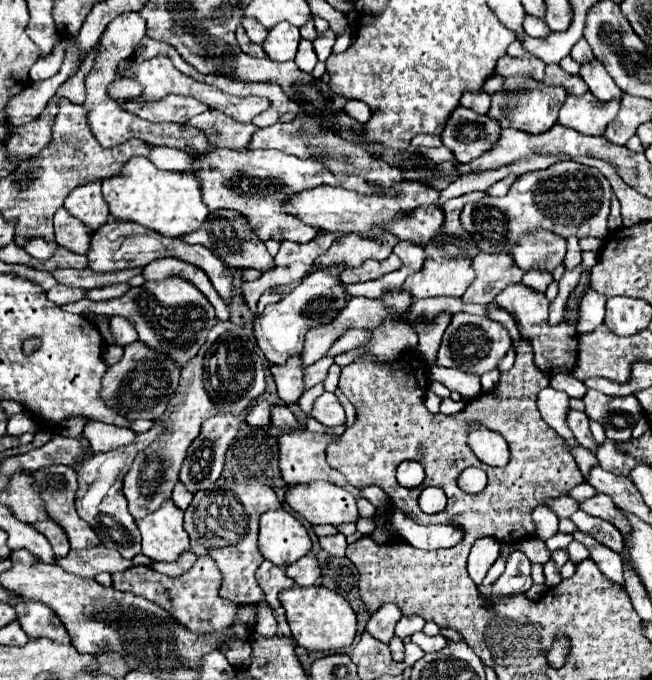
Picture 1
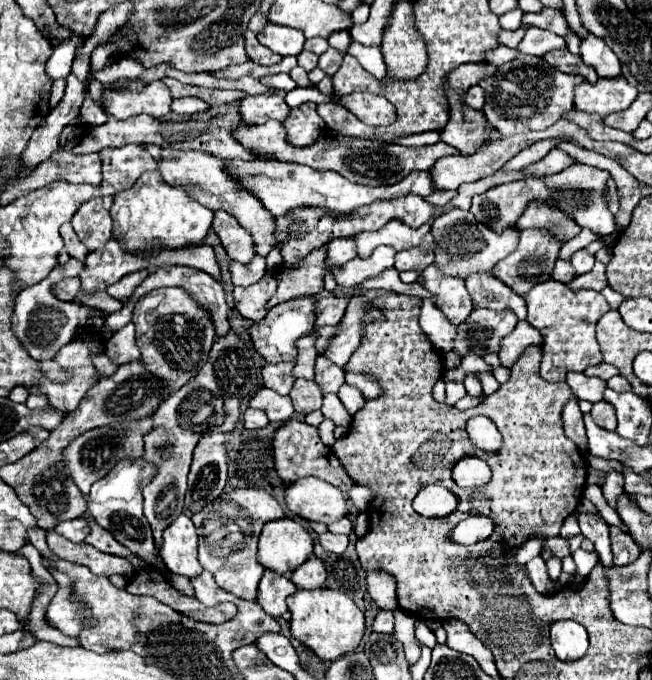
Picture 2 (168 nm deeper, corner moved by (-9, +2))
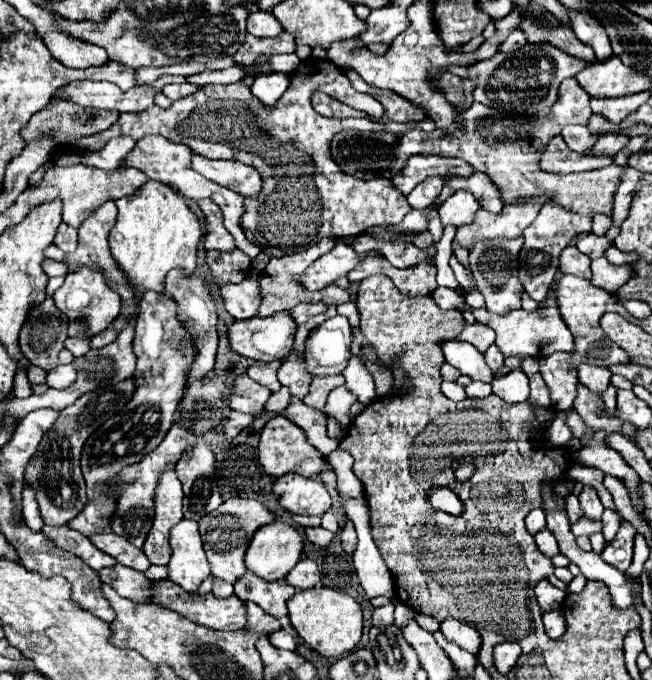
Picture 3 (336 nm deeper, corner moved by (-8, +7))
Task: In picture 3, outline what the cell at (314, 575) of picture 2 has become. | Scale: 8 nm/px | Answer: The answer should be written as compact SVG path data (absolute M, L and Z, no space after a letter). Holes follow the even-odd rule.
M309 557L301 559L289 573L287 573L287 583L297 587L297 589L311 589L321 581L321 573L317 569L317 563Z

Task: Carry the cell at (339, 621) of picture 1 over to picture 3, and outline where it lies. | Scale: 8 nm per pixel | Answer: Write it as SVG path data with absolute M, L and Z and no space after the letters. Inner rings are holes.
M313 587L307 591L297 591L289 601L289 619L299 637L309 643L323 657L339 657L349 653L361 639L363 617L359 603L343 591L335 591L329 587Z

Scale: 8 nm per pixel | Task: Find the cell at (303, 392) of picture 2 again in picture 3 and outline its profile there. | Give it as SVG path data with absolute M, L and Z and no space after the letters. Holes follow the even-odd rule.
M281 387L277 393L273 393L273 395L269 397L265 411L269 411L269 413L283 413L283 411L287 409L291 397L293 397L293 395L289 393L289 389L287 389L287 387Z

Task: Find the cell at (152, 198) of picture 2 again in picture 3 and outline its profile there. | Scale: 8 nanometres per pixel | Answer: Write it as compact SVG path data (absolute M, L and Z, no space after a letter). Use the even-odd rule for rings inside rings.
M149 179L133 195L117 199L115 205L119 215L109 233L111 255L135 285L139 295L149 289L163 291L165 275L175 267L185 269L185 273L195 271L197 247L201 243L201 223L177 191Z

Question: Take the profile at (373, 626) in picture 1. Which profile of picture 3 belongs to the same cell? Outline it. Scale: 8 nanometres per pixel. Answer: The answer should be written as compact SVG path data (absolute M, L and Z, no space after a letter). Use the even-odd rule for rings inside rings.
M385 605L373 611L373 625L375 627L387 627L393 623L393 605Z

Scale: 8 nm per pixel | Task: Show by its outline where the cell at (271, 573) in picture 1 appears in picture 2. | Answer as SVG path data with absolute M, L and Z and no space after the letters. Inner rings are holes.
M266 570L258 586L256 602L266 614L270 614L272 618L280 618L286 612L286 598L296 590L298 588L290 582L290 578Z

